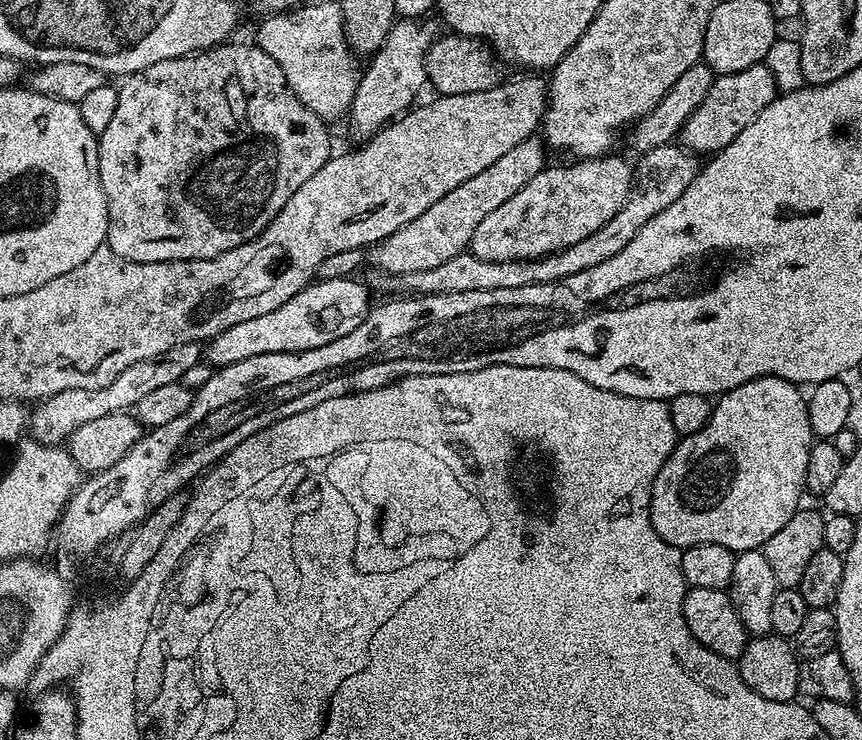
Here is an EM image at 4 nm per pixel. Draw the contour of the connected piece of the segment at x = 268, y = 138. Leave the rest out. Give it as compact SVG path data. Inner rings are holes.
M225 42L213 48L205 48L203 52L193 52L190 56L166 58L166 62L154 62L154 66L146 66L146 70L133 72L118 88L118 110L114 110L114 118L106 125L106 130L98 133L98 174L102 182L102 190L108 207L107 247L114 250L122 258L130 262L170 262L171 260L205 260L218 254L226 254L226 250L234 250L234 246L242 246L254 237L260 236L262 230L286 206L290 194L302 186L317 172L328 157L333 155L332 140L328 137L329 125L314 110L310 110L290 90L286 82L286 74L282 74L282 66L266 54L266 50L257 48L255 43L232 44Z

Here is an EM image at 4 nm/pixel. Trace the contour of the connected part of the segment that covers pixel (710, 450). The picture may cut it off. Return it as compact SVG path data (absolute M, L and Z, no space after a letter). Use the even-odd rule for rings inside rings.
M759 376L734 390L723 393L713 403L710 422L706 422L706 426L702 426L702 430L698 430L698 434L690 434L677 439L676 449L666 458L662 470L658 470L650 498L650 522L667 544L681 550L690 546L713 544L714 546L726 546L731 552L737 554L751 552L763 549L764 543L770 538L774 538L774 534L778 534L778 530L782 530L782 526L786 526L786 522L790 522L790 518L801 507L800 495L805 495L806 492L804 486L806 462L810 462L810 450L814 443L808 402L805 393L800 392L803 391L797 385L791 384L789 380L783 380L777 376Z

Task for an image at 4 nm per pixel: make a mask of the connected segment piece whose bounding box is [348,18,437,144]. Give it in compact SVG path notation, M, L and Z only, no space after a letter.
M397 19L386 41L370 58L370 66L365 72L363 69L356 83L355 97L348 115L350 134L357 143L364 143L390 121L406 112L417 101L416 96L422 86L427 85L424 55L437 35L435 28L428 22Z

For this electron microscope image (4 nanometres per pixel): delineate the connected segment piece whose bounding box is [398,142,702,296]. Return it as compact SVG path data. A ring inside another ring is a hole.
M676 142L658 146L654 150L643 153L639 159L640 161L635 161L634 164L632 189L626 202L622 202L618 214L614 214L614 218L610 218L610 222L606 222L606 226L602 226L602 230L590 234L590 238L582 238L582 242L574 242L574 246L563 248L561 252L550 252L538 256L535 260L486 262L472 255L471 251L465 250L454 258L450 258L450 262L442 262L442 266L434 266L432 270L418 270L414 274L399 277L398 284L404 288L413 288L411 290L413 293L425 296L446 294L447 292L465 292L466 290L506 290L514 286L558 282L562 278L570 278L570 274L590 270L590 266L599 266L601 262L606 262L606 258L614 258L614 254L618 254L618 250L622 250L622 246L626 246L626 242L630 242L634 238L634 234L638 234L638 230L642 230L642 226L646 226L646 222L650 222L650 218L654 218L654 214L662 214L662 210L666 210L666 206L670 206L670 202L678 202L678 198L682 198L682 190L686 190L686 186L690 186L690 182L694 182L697 172L702 167L701 161L696 161L699 160L697 153L689 152L687 148Z

